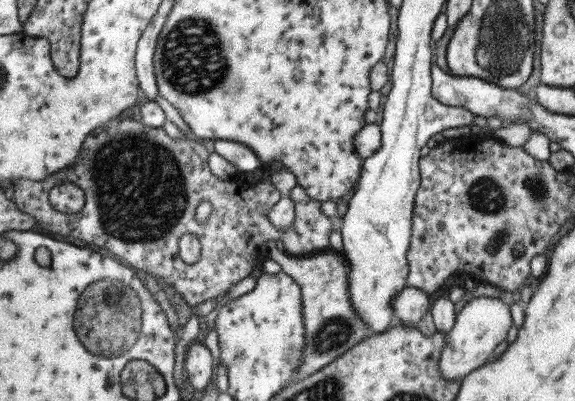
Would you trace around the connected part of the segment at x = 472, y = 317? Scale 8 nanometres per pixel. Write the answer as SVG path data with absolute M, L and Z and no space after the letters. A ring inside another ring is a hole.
M475 297L468 300L455 315L450 331L445 333L445 345L441 351L440 372L444 379L462 379L488 361L489 354L506 337L510 327L508 300Z

